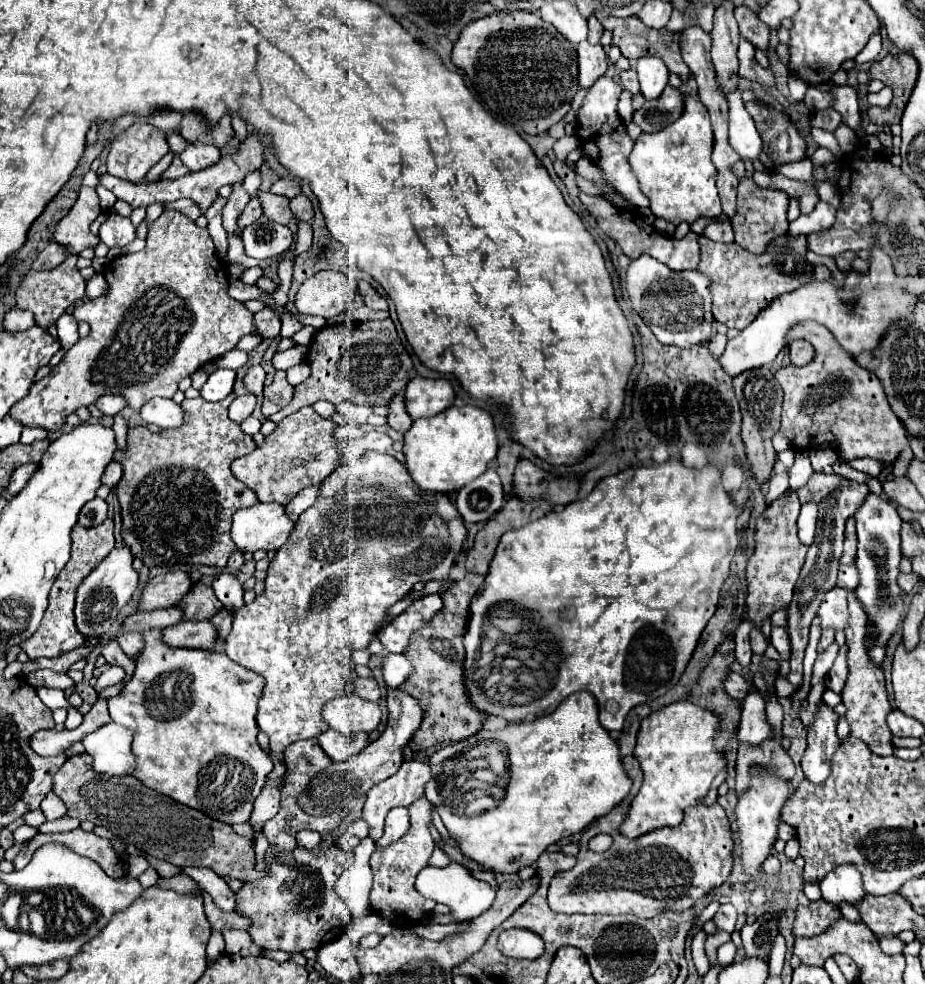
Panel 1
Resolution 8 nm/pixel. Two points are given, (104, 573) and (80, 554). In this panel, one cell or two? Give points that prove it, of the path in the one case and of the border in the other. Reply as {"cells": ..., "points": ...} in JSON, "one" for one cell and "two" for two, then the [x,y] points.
{"cells":"two","points":[[87,640],[75,626],[74,605],[76,593],[83,580],[111,553],[114,547]]}

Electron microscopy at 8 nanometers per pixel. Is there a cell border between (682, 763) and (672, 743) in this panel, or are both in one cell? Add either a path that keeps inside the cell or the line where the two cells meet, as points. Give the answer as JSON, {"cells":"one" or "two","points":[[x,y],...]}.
{"cells":"one","points":[[680,753]]}

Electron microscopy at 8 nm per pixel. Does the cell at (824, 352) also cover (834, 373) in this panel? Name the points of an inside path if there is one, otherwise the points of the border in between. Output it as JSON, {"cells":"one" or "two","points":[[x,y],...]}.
{"cells":"one","points":[[831,362]]}

